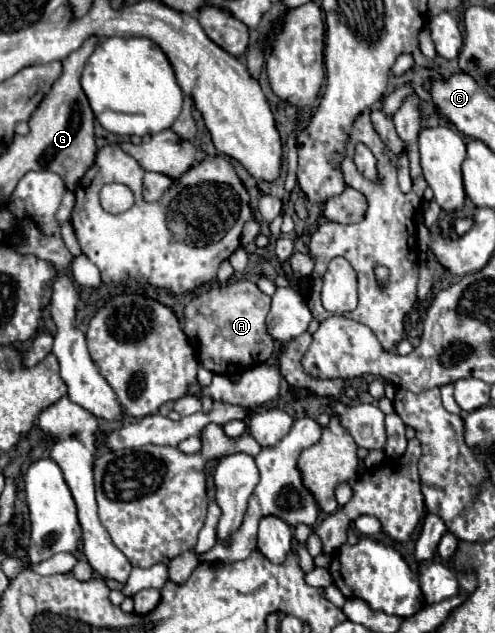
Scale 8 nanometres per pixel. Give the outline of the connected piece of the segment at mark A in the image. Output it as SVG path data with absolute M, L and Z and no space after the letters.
M238 280L224 288L212 288L196 296L184 310L184 334L196 348L198 360L214 374L234 376L242 368L264 364L274 352L274 338L266 330L270 296L260 292L256 282Z

